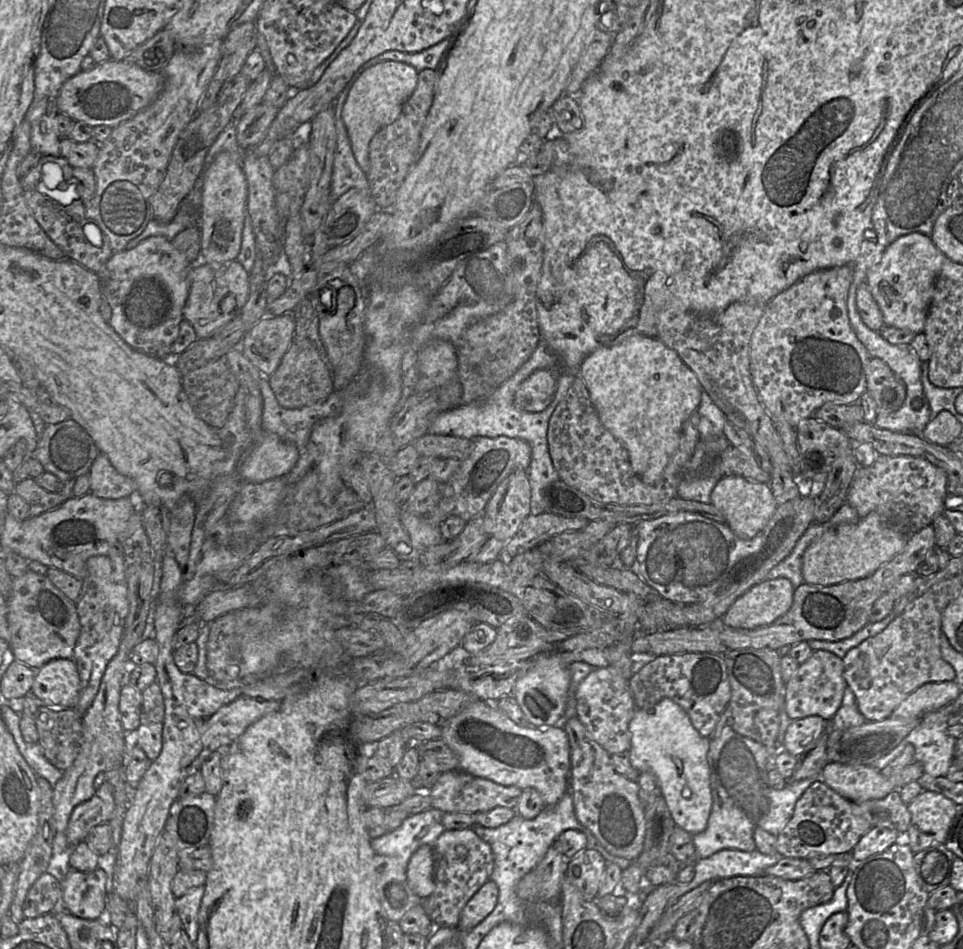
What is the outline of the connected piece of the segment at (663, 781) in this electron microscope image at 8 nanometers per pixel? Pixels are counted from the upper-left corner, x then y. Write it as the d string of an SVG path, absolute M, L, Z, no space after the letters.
M668 698L648 710L636 708L629 731L630 763L640 773L647 771L655 776L675 824L690 834L704 831L712 808L708 739L699 734L687 713Z

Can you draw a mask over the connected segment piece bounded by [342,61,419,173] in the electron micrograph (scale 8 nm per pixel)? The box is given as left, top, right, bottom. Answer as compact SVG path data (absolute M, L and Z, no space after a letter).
M384 61L365 69L352 85L342 109L342 120L353 155L364 173L370 168L369 144L383 127L393 123L402 107L416 89L418 71L409 64Z

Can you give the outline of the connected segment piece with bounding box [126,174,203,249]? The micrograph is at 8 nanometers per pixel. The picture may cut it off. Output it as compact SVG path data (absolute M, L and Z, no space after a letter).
M203 174L198 177L192 190L180 203L172 221L161 223L151 219L140 235L128 242L126 249L135 248L140 242L151 236L164 236L173 240L179 232L197 223L201 216L202 195Z

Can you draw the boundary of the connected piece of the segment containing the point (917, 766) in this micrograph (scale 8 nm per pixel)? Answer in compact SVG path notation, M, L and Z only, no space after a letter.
M916 761L888 778L883 776L881 771L874 766L846 765L839 762L828 762L826 766L823 767L819 779L843 798L859 804L867 800L882 799L891 792L899 791L908 783L912 781L917 782L923 772L923 764Z

